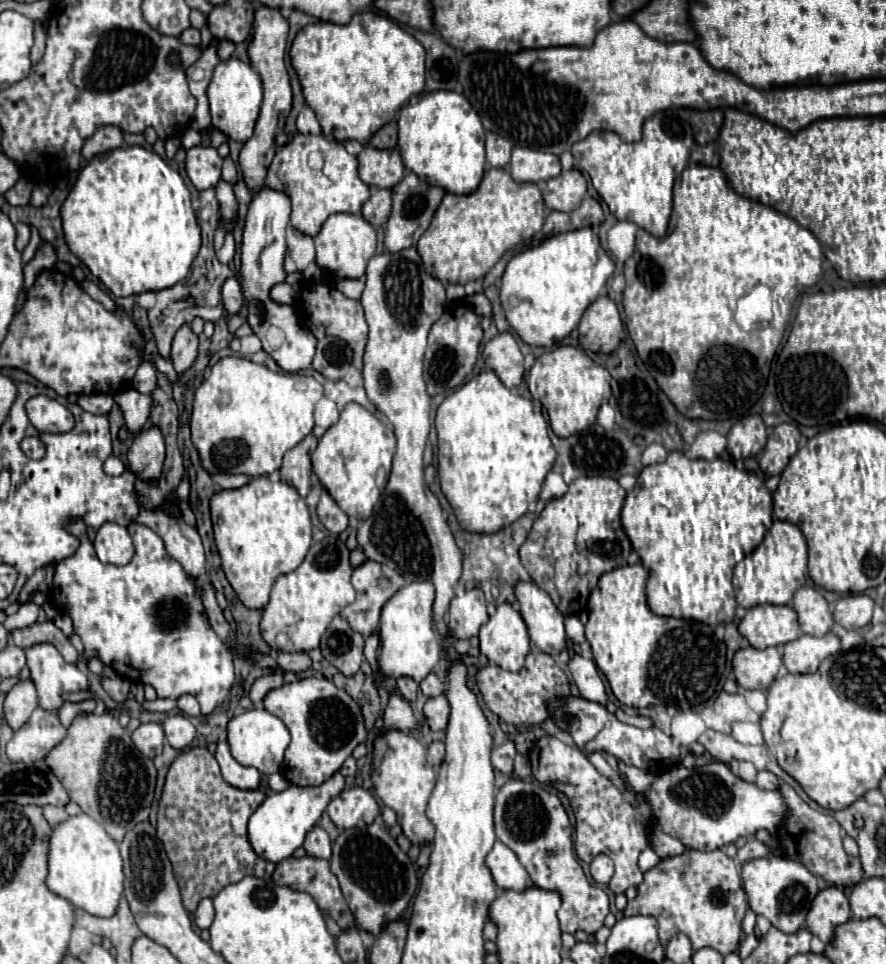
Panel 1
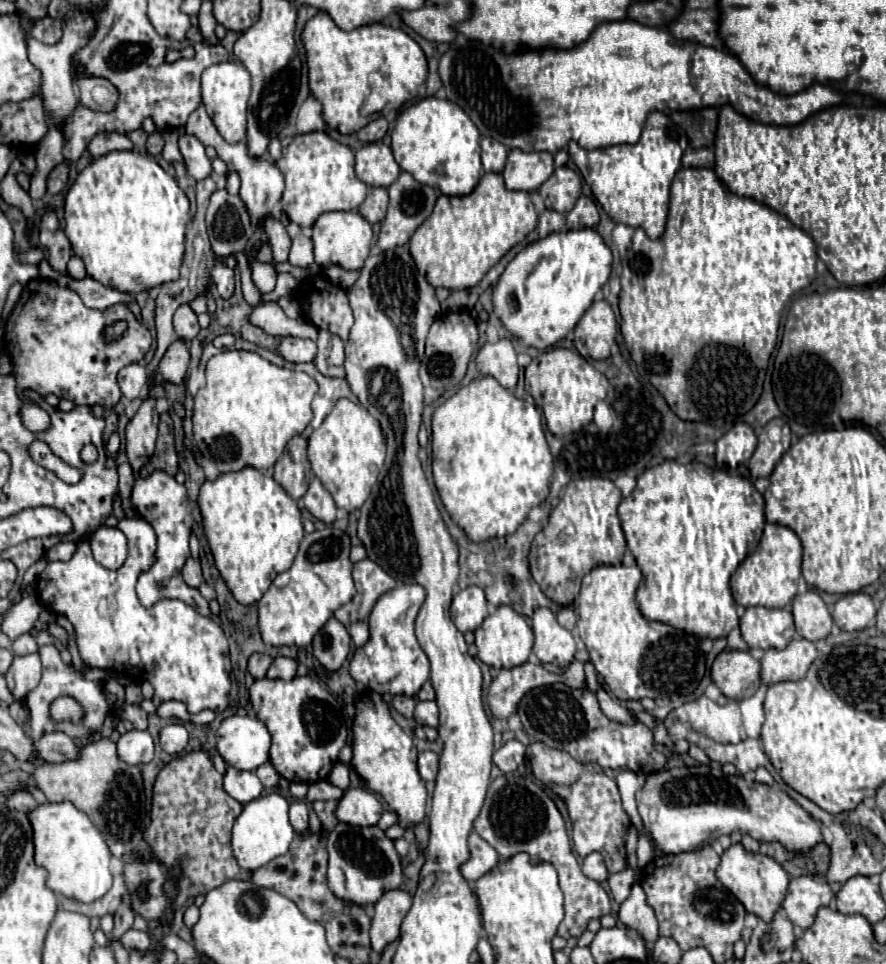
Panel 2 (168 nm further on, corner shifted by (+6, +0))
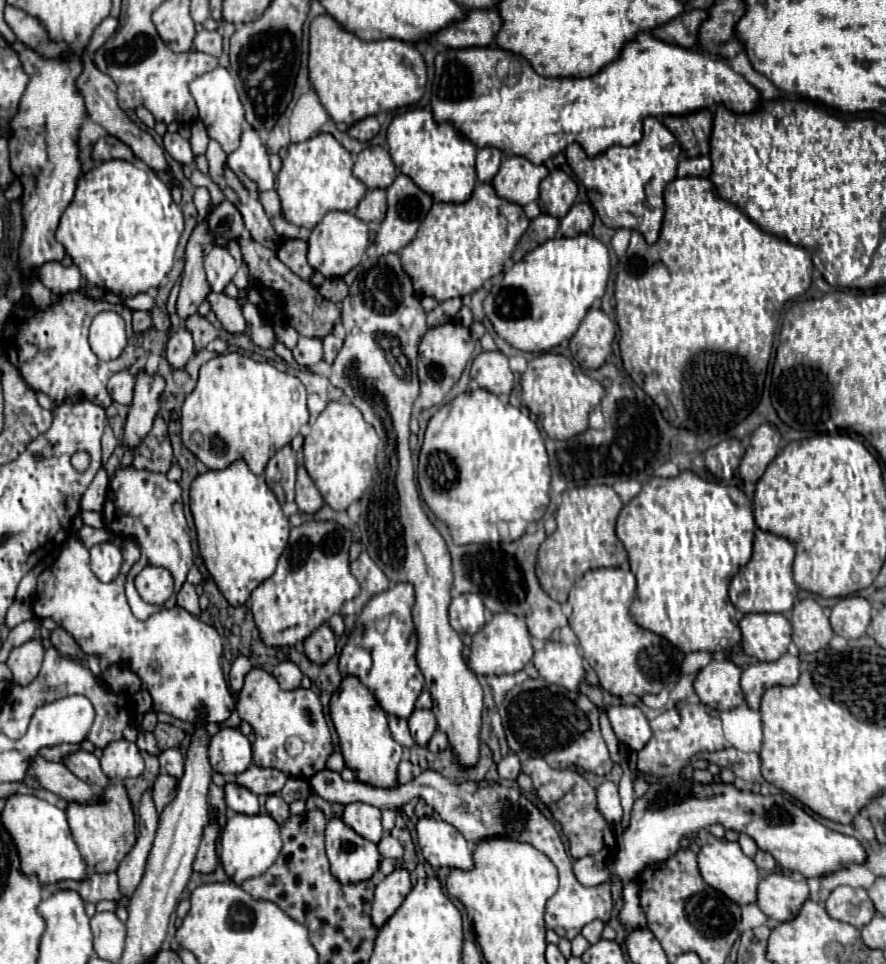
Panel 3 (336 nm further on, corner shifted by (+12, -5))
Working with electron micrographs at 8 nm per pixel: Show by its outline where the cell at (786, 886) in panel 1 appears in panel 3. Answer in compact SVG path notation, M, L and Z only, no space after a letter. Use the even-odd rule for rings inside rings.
M708 834L706 844L702 844L698 852L698 870L702 878L706 880L706 884L730 896L730 900L734 900L736 904L746 906L746 904L756 902L756 888L758 888L760 874L754 860L748 858L736 842L728 842L726 838L714 838L712 834Z

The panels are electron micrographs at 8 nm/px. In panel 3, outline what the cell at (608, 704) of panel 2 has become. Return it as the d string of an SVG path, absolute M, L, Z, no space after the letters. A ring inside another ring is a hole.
M610 706L608 718L616 738L636 752L642 750L652 736L648 718L638 706Z

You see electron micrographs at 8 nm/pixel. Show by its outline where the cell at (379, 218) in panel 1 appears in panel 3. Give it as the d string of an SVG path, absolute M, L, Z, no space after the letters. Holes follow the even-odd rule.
M368 190L368 194L358 204L354 214L364 222L382 222L386 216L386 190Z

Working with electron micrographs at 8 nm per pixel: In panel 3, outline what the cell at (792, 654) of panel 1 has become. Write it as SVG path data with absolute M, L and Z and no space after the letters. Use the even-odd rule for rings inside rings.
M784 654L776 662L754 662L742 672L742 692L744 700L752 710L760 708L760 698L764 690L778 686L778 684L796 684L800 676L798 658L792 654Z

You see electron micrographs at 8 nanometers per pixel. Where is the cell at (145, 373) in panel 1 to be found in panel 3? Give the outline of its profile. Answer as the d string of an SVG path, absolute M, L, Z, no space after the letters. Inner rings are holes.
M122 370L110 378L108 394L118 404L130 404L132 394L134 394L134 382L136 382L136 378L128 370Z

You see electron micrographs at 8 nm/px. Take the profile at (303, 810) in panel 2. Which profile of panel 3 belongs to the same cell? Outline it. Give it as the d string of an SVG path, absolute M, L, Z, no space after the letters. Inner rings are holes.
M272 794L268 796L266 804L264 804L264 812L268 816L272 816L278 824L282 824L282 820L288 820L290 812L288 812L288 804L278 796L278 794Z

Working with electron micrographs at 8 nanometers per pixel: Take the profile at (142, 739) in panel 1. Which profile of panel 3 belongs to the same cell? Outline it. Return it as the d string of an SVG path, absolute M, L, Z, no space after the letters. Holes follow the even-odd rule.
M122 738L104 748L100 766L108 778L136 778L144 770L144 760L138 746Z

